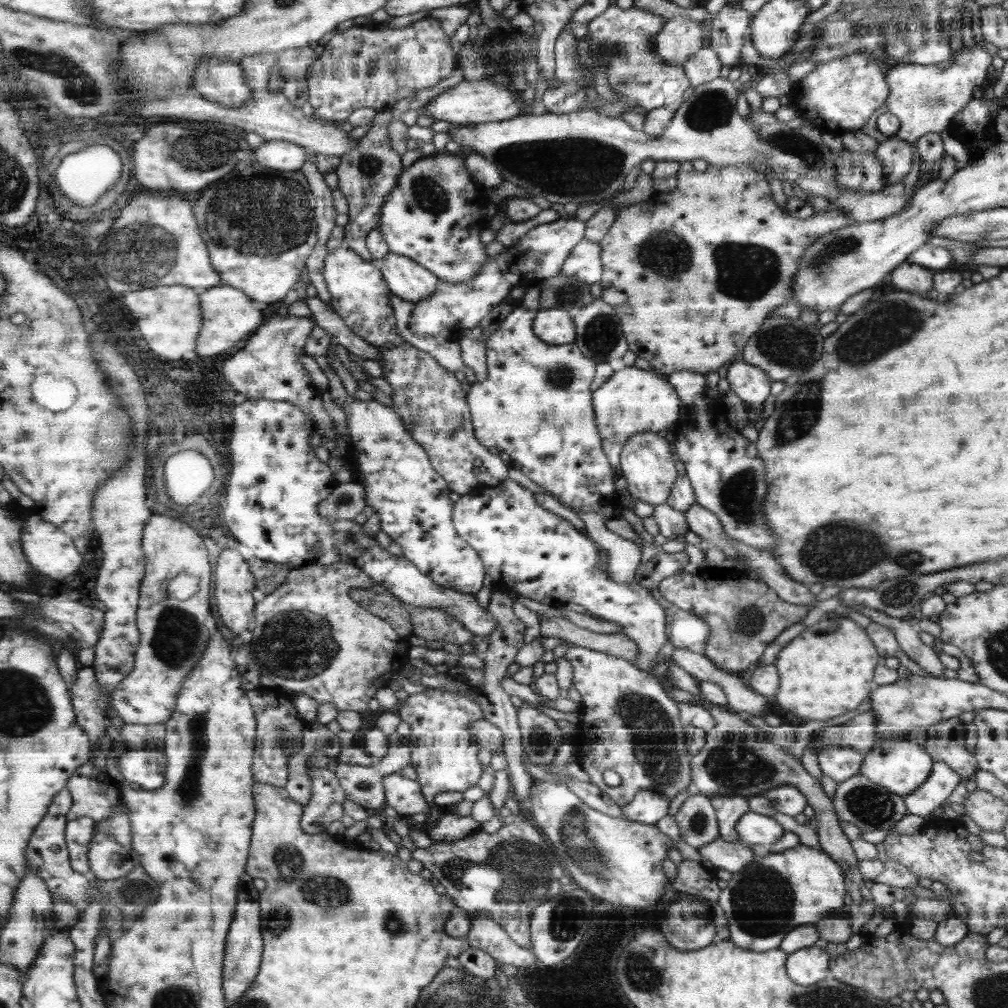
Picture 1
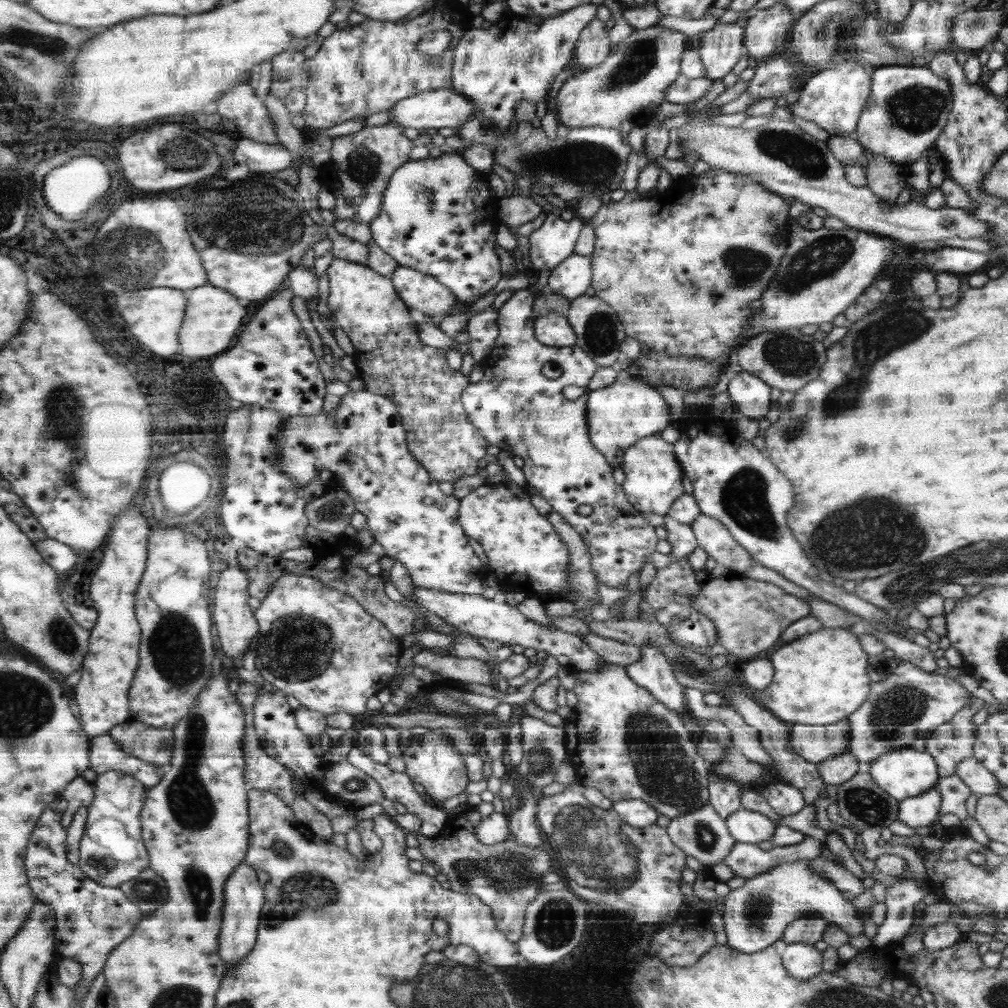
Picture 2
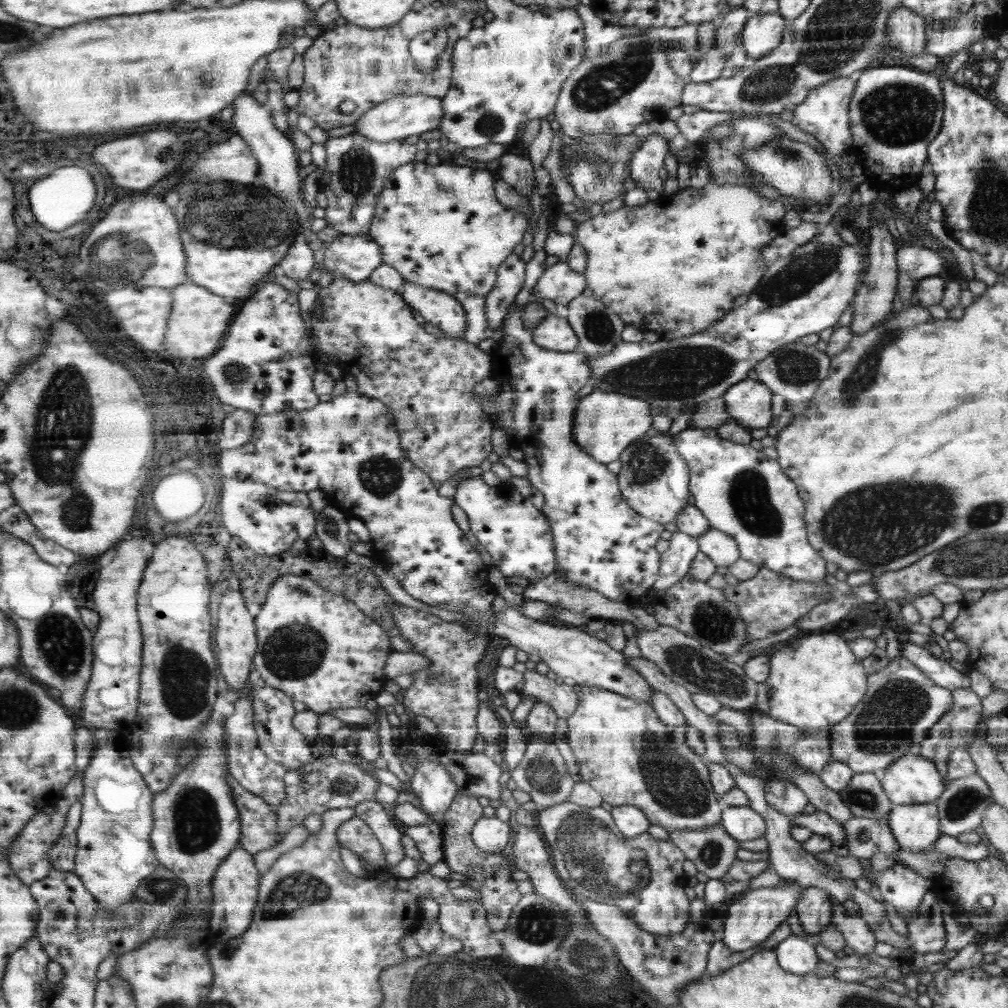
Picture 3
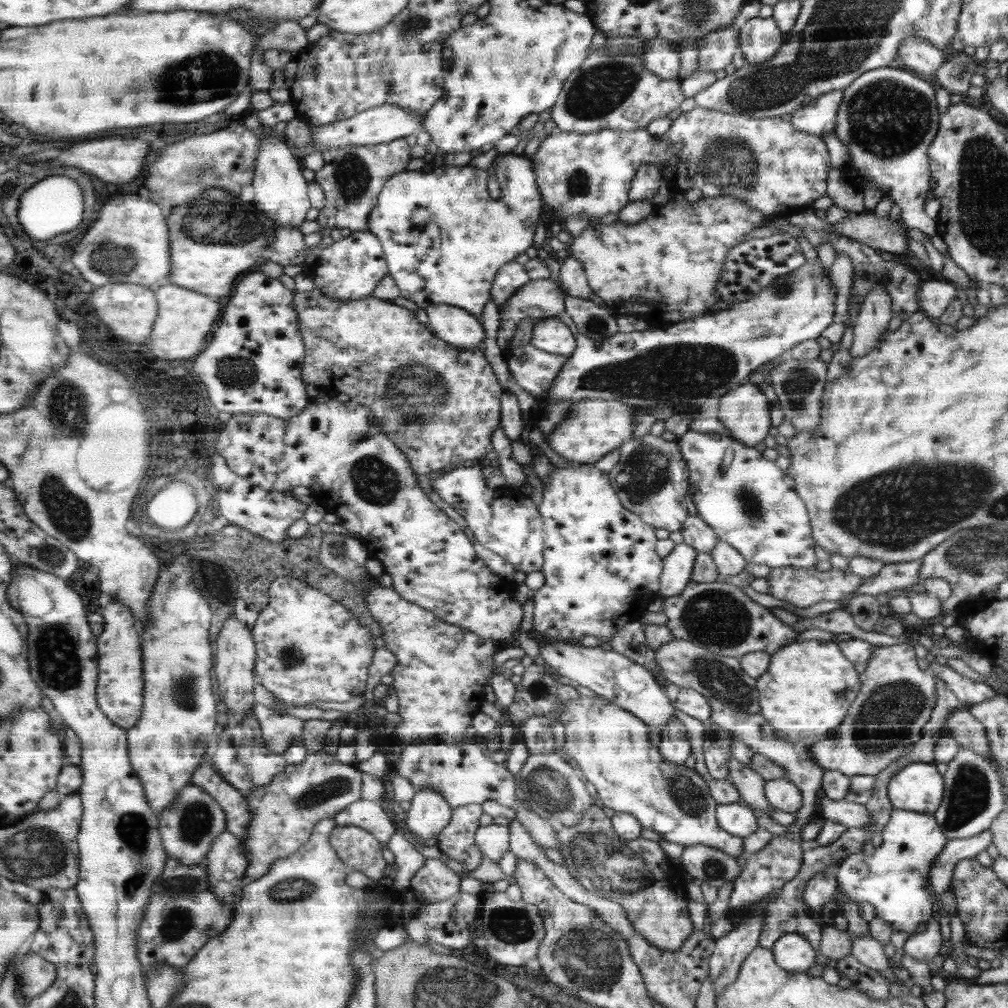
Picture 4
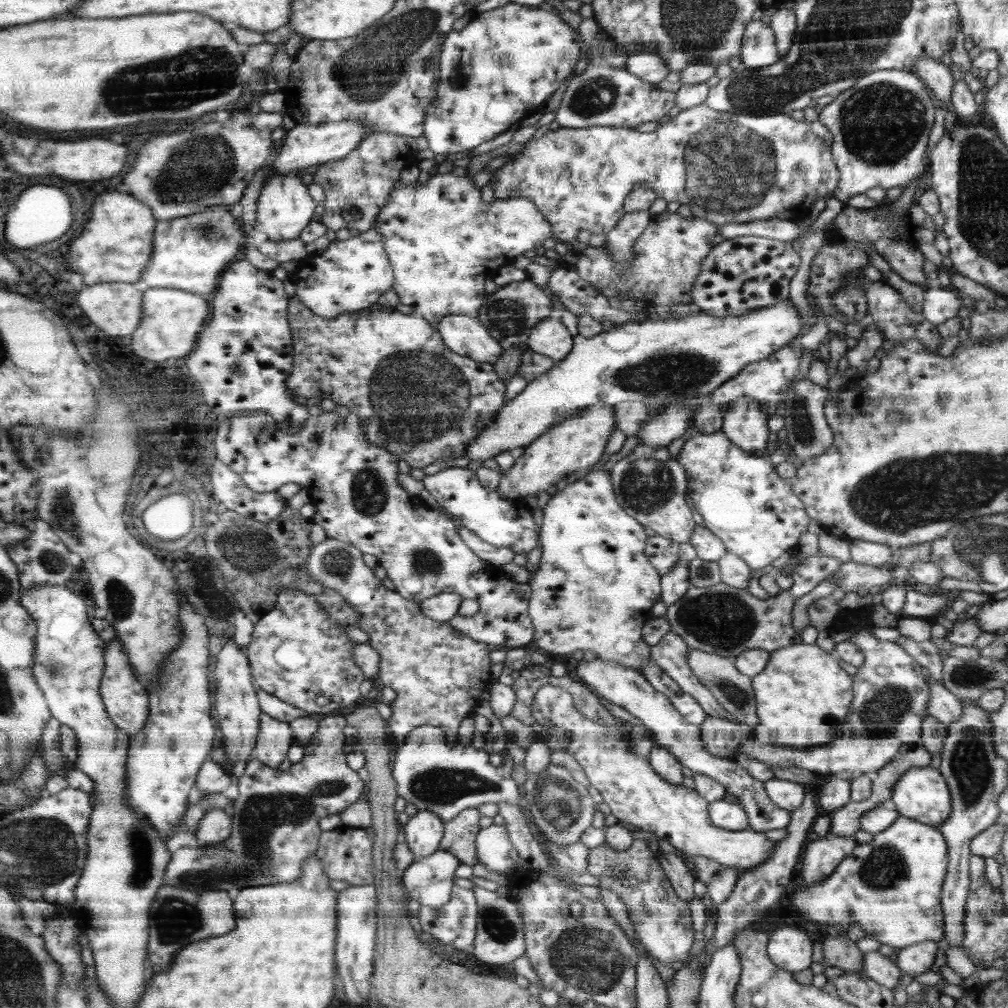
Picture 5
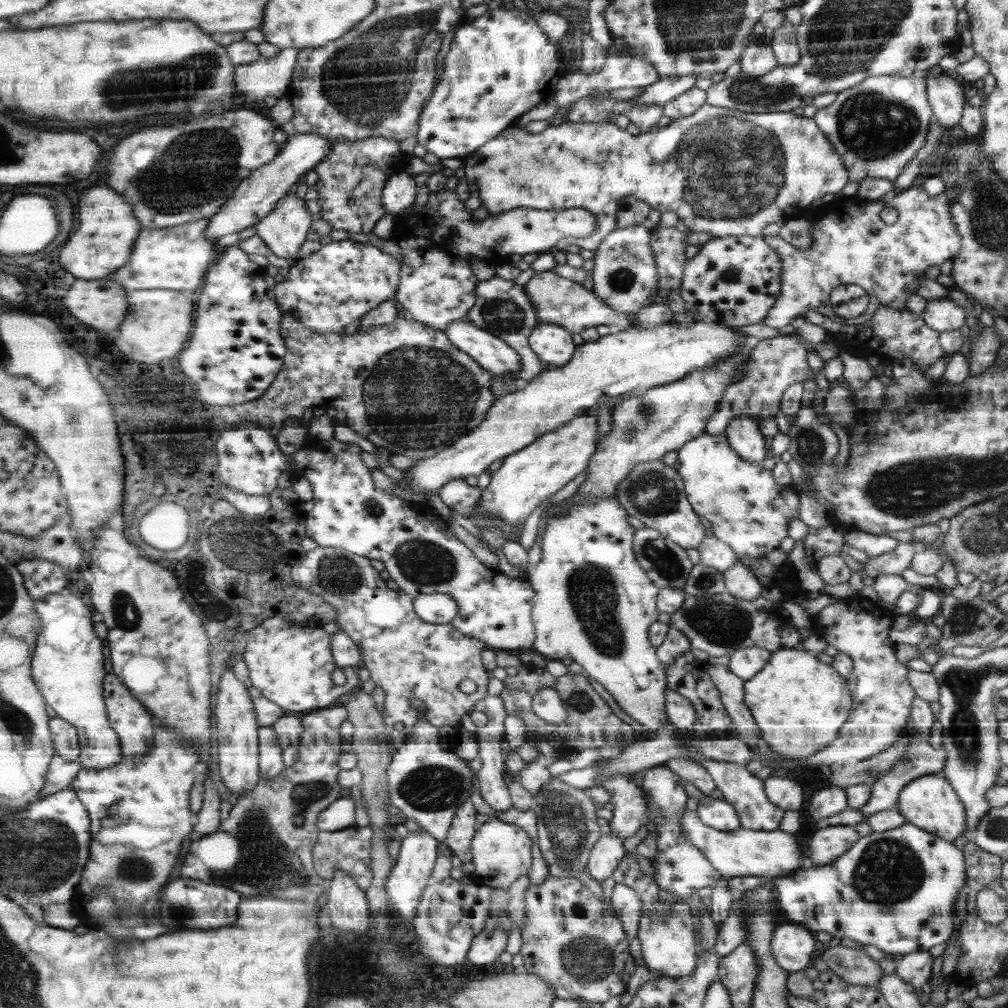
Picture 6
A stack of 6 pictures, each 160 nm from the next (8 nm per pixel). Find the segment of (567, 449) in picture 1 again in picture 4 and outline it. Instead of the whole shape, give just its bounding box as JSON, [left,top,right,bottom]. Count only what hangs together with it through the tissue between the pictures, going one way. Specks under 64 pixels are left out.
[503,344,663,642]

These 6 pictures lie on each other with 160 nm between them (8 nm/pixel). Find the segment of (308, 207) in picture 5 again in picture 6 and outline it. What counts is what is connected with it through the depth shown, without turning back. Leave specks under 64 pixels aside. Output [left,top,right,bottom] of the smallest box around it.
[255,191,312,262]

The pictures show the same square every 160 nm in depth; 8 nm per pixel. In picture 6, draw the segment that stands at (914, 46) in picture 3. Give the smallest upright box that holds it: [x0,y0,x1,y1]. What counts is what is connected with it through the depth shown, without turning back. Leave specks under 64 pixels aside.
[928,71,965,127]

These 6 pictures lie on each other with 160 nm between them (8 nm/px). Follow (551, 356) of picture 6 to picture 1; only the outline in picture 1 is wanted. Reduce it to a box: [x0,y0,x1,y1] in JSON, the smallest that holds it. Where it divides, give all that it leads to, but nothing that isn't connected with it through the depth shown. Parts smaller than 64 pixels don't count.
[534,308,578,344]

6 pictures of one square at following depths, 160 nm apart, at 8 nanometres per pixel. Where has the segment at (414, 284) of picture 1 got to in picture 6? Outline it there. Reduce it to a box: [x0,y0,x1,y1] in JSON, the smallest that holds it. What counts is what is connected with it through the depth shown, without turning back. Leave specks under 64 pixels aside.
[445,320,521,376]

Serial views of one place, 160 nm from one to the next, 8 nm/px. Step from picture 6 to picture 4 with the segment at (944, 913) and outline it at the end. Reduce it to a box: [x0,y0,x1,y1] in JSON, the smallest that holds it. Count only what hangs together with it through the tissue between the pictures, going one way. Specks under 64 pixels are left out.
[836,809,949,934]

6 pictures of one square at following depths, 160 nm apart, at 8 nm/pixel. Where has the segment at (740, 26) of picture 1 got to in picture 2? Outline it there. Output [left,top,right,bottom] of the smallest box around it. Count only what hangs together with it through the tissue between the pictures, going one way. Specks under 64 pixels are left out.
[699,22,744,79]

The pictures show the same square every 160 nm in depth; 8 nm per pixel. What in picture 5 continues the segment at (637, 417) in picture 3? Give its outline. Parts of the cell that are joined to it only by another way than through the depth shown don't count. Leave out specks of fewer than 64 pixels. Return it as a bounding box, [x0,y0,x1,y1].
[496,403,618,500]

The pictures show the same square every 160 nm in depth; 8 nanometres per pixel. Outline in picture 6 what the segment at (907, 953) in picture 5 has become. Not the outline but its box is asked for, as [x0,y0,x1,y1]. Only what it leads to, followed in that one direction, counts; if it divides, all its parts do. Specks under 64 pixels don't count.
[895,951,934,991]

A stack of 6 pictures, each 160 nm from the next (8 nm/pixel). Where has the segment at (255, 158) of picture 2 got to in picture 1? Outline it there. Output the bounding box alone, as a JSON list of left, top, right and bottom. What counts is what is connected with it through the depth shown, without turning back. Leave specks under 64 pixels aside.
[254,141,307,173]

